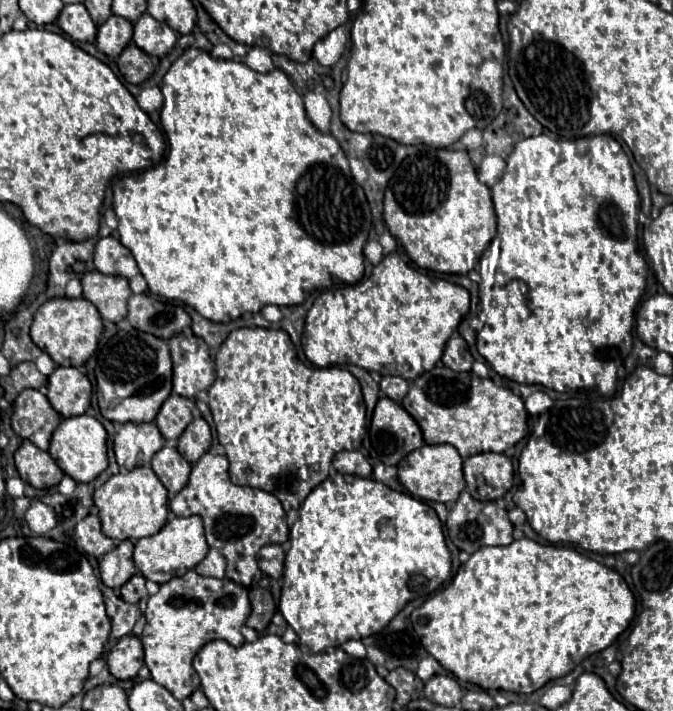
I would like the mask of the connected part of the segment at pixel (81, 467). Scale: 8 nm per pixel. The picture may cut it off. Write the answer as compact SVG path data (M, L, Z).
M88 414L66 418L66 420L60 422L56 432L52 434L48 452L52 454L52 458L60 466L60 470L64 474L68 474L72 480L76 480L76 482L92 482L108 466L106 430L96 418L92 418Z

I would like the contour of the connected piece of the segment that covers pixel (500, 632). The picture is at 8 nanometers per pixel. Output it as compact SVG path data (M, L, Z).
M520 538L514 540L508 546L496 546L496 548L480 548L476 550L470 560L466 564L460 566L458 574L454 576L454 580L440 592L436 592L432 598L428 598L420 608L416 608L412 612L412 626L416 630L416 634L420 636L422 646L448 670L452 672L456 678L464 680L464 682L472 682L484 690L506 690L506 692L516 692L516 694L530 694L538 688L542 688L546 682L554 680L554 678L562 678L566 676L574 666L578 666L586 656L600 652L604 648L608 648L618 635L622 634L635 617L635 599L628 588L628 584L624 582L624 578L614 572L612 568L572 550L572 548L556 548L556 546L542 546L530 538Z

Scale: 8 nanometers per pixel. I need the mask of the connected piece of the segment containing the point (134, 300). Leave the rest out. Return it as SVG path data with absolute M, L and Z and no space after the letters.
M134 294L128 302L128 322L136 330L144 330L168 340L174 334L182 332L182 328L190 326L192 320L184 308L176 304L158 302L148 294Z

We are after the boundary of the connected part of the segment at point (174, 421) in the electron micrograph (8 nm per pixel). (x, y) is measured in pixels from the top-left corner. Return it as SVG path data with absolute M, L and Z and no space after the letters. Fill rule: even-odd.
M172 394L160 408L154 424L166 440L176 440L192 420L194 400Z

